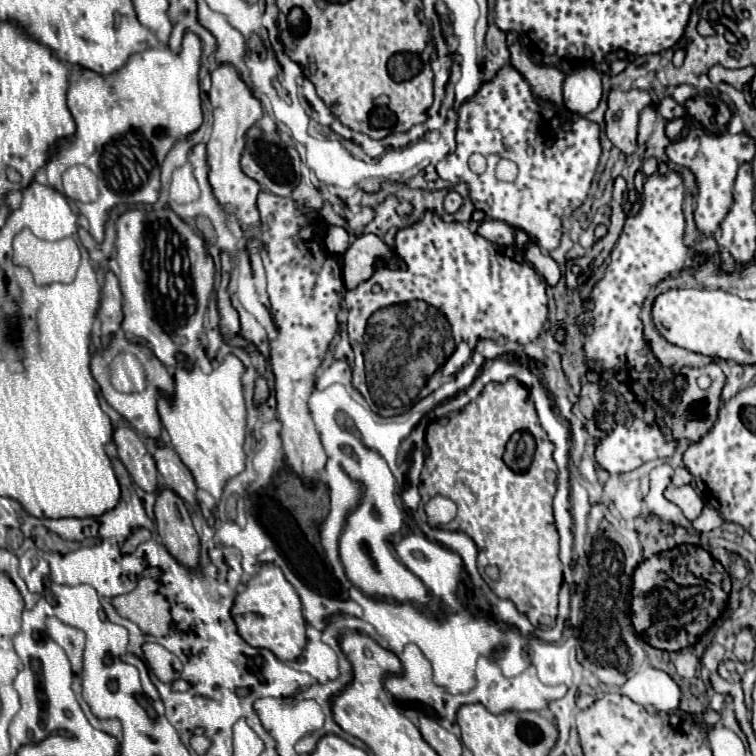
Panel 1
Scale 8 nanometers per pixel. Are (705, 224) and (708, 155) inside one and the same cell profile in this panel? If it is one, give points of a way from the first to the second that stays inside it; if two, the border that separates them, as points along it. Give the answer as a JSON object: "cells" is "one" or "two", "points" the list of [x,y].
{"cells":"one","points":[[707,217],[702,207],[713,169]]}

